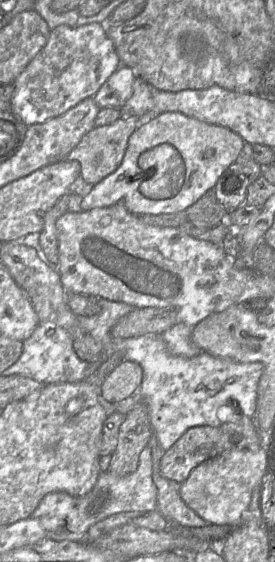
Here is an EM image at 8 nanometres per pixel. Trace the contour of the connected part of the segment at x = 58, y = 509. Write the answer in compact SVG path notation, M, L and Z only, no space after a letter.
M145 447L139 457L139 464L135 472L118 477L108 471L101 472L93 489L82 497L73 497L66 492L52 492L47 494L32 513L31 517L38 519L47 532L47 538L56 542L76 541L87 542L88 529L97 522L123 512L150 512L157 508L157 488L152 479L153 462L150 447Z

